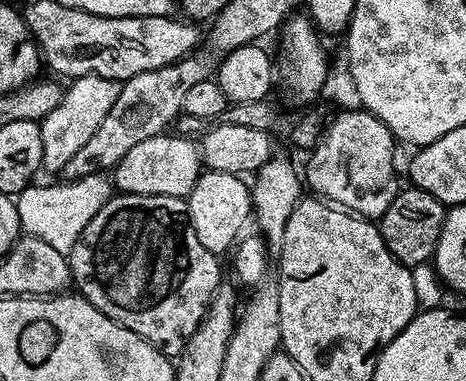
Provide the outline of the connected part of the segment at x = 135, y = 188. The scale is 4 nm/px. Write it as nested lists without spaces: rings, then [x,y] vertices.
[[[162,133],[147,137],[147,141],[133,146],[117,166],[112,168],[111,182],[123,195],[158,195],[185,199],[202,174],[198,144],[192,138],[182,137],[177,133]]]

